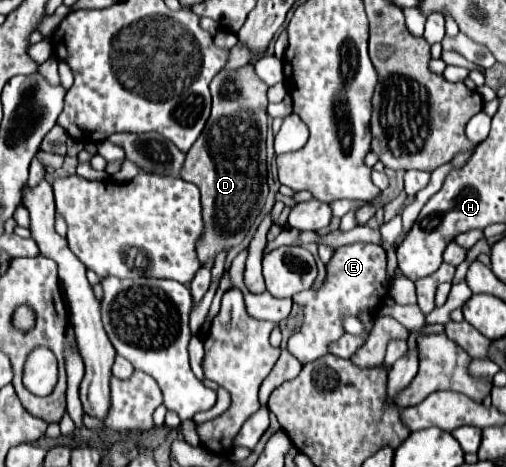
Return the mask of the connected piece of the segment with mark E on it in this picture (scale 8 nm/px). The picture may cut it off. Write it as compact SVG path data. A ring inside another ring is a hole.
M347 244L335 250L333 258L327 262L327 278L319 288L305 290L293 296L293 302L303 308L303 324L301 328L289 338L287 350L301 362L313 362L325 354L329 354L329 344L339 340L343 330L343 318L355 316L359 318L361 312L375 314L387 296L387 256L385 250L377 244Z

